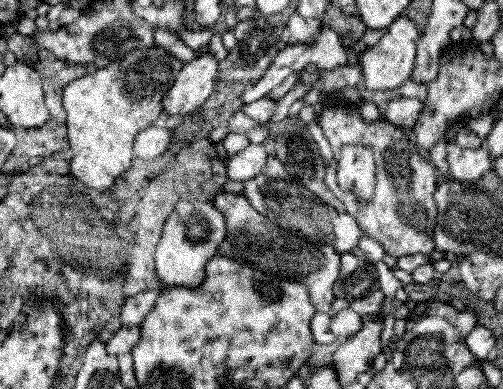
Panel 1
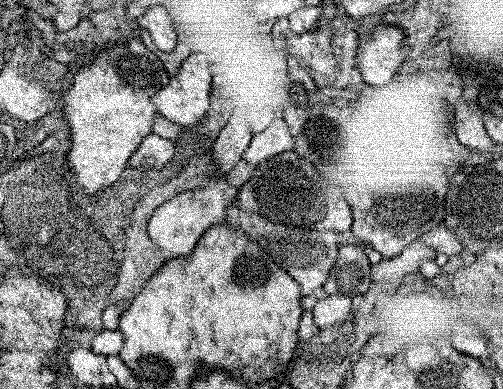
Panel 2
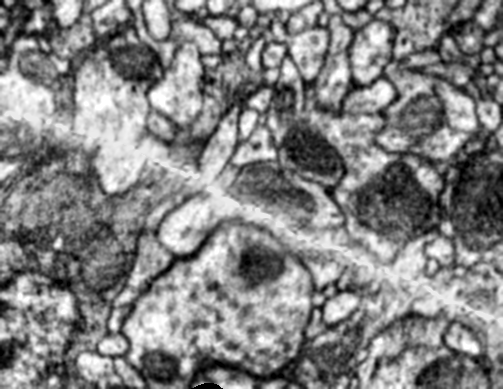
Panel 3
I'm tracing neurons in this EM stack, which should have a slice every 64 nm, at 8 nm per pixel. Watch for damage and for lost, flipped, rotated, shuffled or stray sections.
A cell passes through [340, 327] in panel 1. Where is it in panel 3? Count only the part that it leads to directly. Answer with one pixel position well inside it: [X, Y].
[342, 305]

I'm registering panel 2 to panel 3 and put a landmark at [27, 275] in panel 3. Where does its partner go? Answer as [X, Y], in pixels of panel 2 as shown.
[15, 269]

